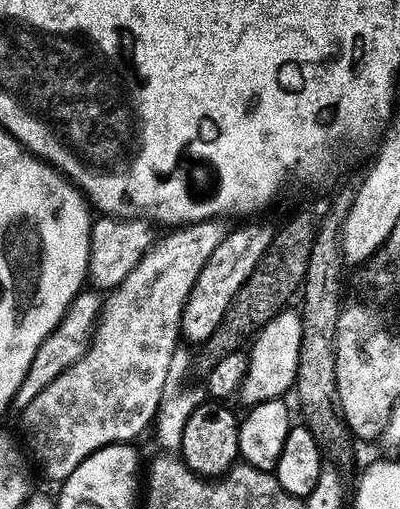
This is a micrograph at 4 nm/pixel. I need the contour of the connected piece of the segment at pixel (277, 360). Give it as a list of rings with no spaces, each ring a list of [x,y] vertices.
[[[284,308],[275,317],[263,325],[263,329],[254,335],[255,342],[247,354],[247,371],[245,380],[239,385],[238,397],[247,401],[248,407],[253,407],[259,402],[271,401],[274,398],[282,399],[287,390],[295,385],[297,376],[297,360],[301,352],[302,317],[295,314],[291,308]]]

